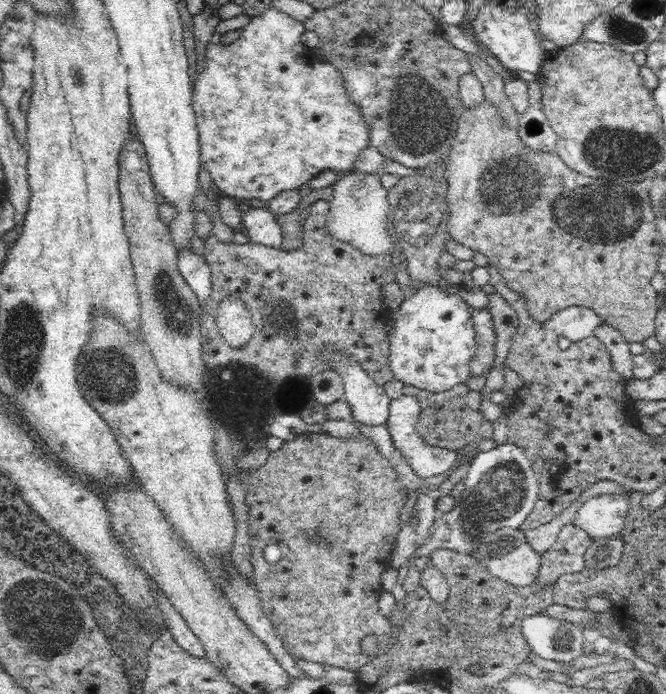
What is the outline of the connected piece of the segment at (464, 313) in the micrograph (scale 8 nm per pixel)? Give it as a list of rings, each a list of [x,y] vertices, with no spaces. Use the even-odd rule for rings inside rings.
[[[440,280],[443,284],[447,285],[447,289],[439,290],[434,286],[424,285],[416,292],[413,293],[411,297],[408,297],[402,301],[402,305],[399,310],[394,312],[389,312],[388,316],[388,331],[389,331],[389,368],[392,370],[395,379],[404,383],[404,385],[410,385],[414,388],[424,389],[427,391],[432,391],[434,393],[441,393],[444,391],[449,391],[452,387],[460,384],[468,384],[468,379],[471,375],[470,372],[470,362],[474,358],[474,353],[476,353],[476,331],[474,331],[474,325],[472,325],[472,307],[467,304],[460,296],[455,293],[450,292],[449,288],[454,285],[449,284],[446,280]]]

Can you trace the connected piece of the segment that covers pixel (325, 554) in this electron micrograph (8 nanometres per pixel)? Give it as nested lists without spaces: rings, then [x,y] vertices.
[[[306,432],[296,441],[284,442],[283,446],[276,452],[269,452],[267,460],[256,472],[250,472],[246,479],[246,503],[250,509],[250,530],[249,543],[251,546],[251,563],[253,564],[254,584],[262,613],[270,617],[272,625],[276,627],[278,637],[284,643],[286,650],[294,658],[303,658],[309,662],[320,662],[338,668],[348,669],[358,672],[366,665],[367,657],[362,651],[362,638],[368,634],[374,634],[378,642],[376,656],[385,654],[396,640],[392,637],[392,625],[386,615],[380,612],[378,606],[378,595],[383,591],[381,584],[381,574],[389,566],[389,558],[392,549],[397,541],[397,534],[400,532],[400,510],[406,502],[407,493],[402,489],[404,486],[397,477],[390,461],[378,451],[376,445],[364,437],[362,434],[355,435],[352,439],[334,438],[325,432]]]

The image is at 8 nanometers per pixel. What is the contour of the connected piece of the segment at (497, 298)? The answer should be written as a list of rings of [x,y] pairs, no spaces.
[[[498,293],[488,295],[487,310],[490,312],[494,331],[496,331],[496,344],[494,344],[496,358],[493,367],[504,367],[510,344],[516,336],[519,317],[516,311]]]

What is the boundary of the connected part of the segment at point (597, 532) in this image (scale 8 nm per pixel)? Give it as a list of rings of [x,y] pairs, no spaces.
[[[616,491],[589,498],[574,518],[574,525],[586,530],[594,539],[619,535],[630,512],[628,493]]]

